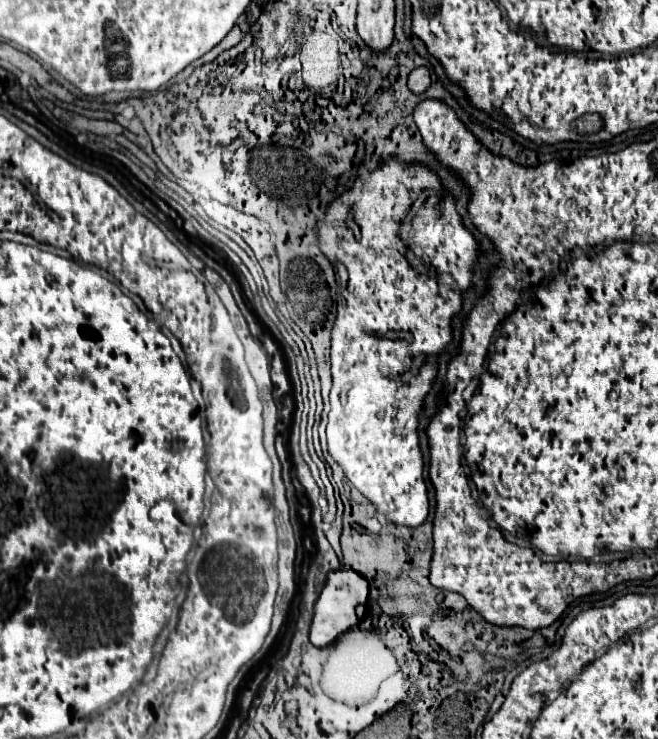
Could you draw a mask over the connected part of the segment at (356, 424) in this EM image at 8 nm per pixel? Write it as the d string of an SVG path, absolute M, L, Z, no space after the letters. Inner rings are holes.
M391 159L391 163L383 163L377 171L373 171L371 175L365 175L361 179L355 181L353 189L349 189L347 193L343 193L341 197L337 197L329 207L327 207L327 213L325 213L325 219L319 221L319 227L317 227L317 235L319 235L319 247L321 251L327 255L327 259L337 265L341 263L347 273L349 273L349 281L347 285L341 289L341 297L343 297L343 305L339 305L339 313L337 313L337 321L335 321L335 327L333 327L333 337L331 337L331 373L333 373L333 389L331 389L331 411L329 411L329 423L327 423L327 441L329 441L329 453L333 455L333 459L343 467L347 479L377 507L377 517L379 521L393 521L393 523L399 523L399 525L407 525L407 527L419 527L427 515L429 515L429 501L427 501L427 487L423 483L423 459L421 459L421 449L419 449L419 437L417 437L417 415L419 415L419 409L421 409L421 403L423 403L423 397L427 395L429 389L415 389L415 391L409 391L409 383L403 383L401 381L401 373L409 369L411 365L411 359L415 355L433 355L437 351L445 349L452 341L452 328L451 319L456 312L460 312L462 309L462 295L461 291L467 289L471 285L471 271L473 271L473 261L477 259L477 253L479 253L479 245L475 243L475 237L463 227L463 221L455 209L455 199L447 195L447 205L443 207L443 213L439 213L439 195L447 195L445 189L441 187L441 181L439 177L429 171L427 167L423 165L401 165L401 163L395 163ZM423 193L431 193L431 197L425 201L423 209L415 215L412 220L412 229L408 233L406 239L399 239L399 225L403 223L403 219L407 217L411 205L419 199L419 195ZM353 217L355 223L359 225L361 229L361 237L355 239L353 231L347 227L347 219ZM412 251L423 263L429 263L431 269L439 271L439 273L449 273L453 279L457 279L457 289L450 289L444 285L438 285L438 280L434 276L425 276L418 273L414 268L407 263L405 259L405 253ZM387 333L407 333L409 339L385 339L383 335Z

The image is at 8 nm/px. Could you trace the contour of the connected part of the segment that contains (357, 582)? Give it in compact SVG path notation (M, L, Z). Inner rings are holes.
M345 567L345 569L329 571L327 573L325 587L323 587L319 599L315 601L315 613L313 613L313 621L311 621L311 629L309 629L311 643L315 647L327 647L341 633L345 633L353 625L357 625L359 623L359 617L355 613L355 607L367 603L367 595L369 595L369 585L367 585L365 577L361 577L353 569Z

